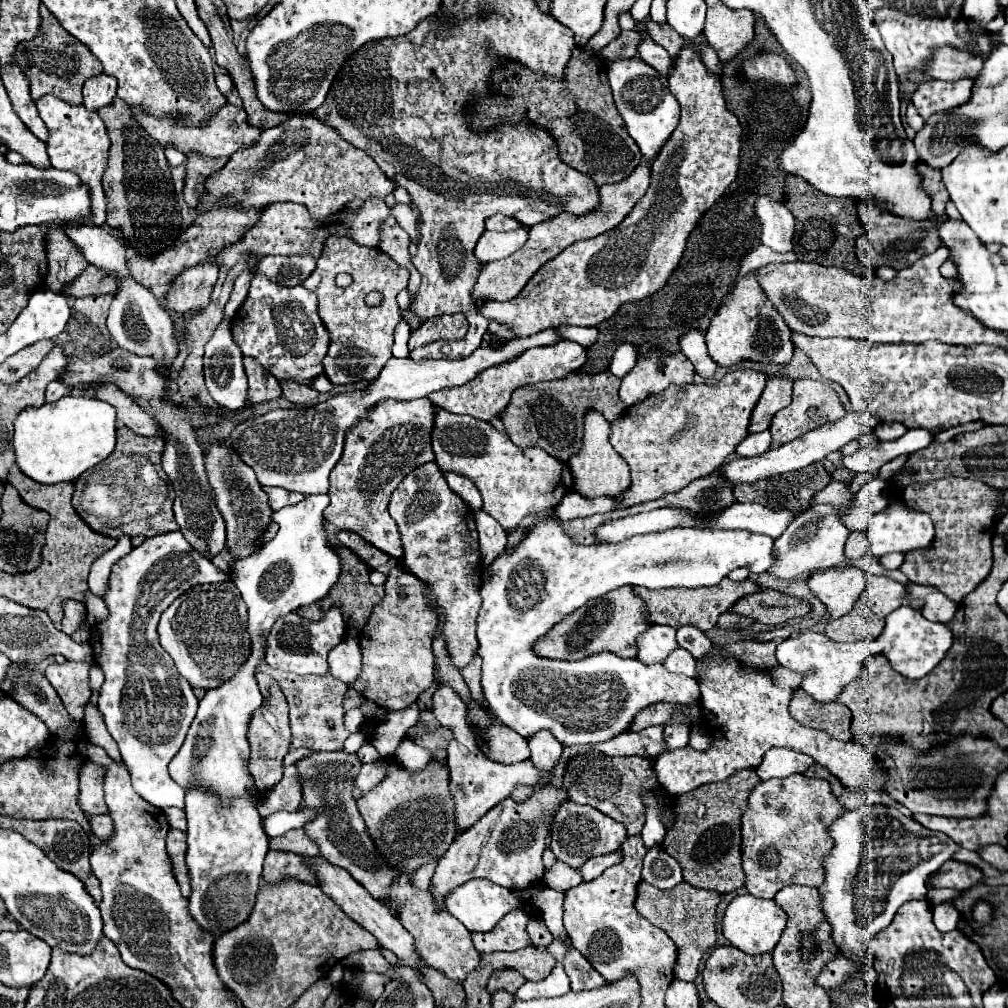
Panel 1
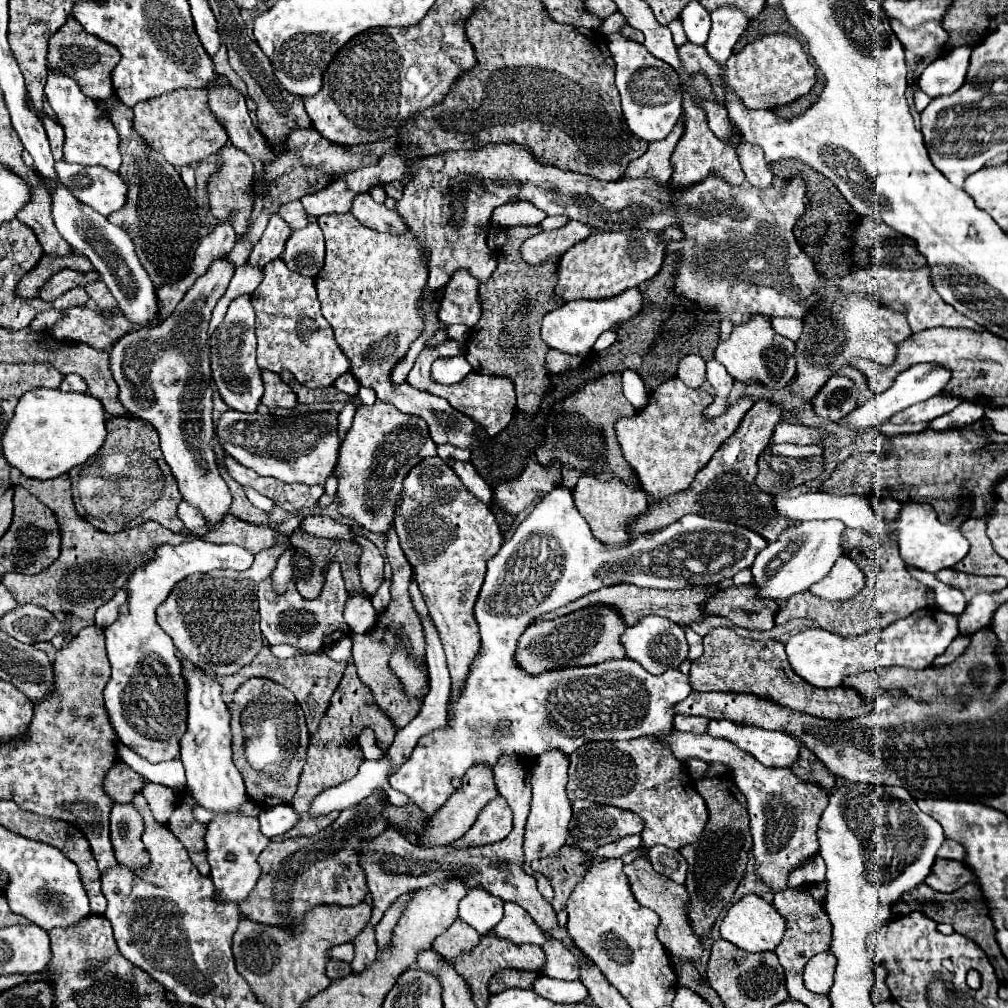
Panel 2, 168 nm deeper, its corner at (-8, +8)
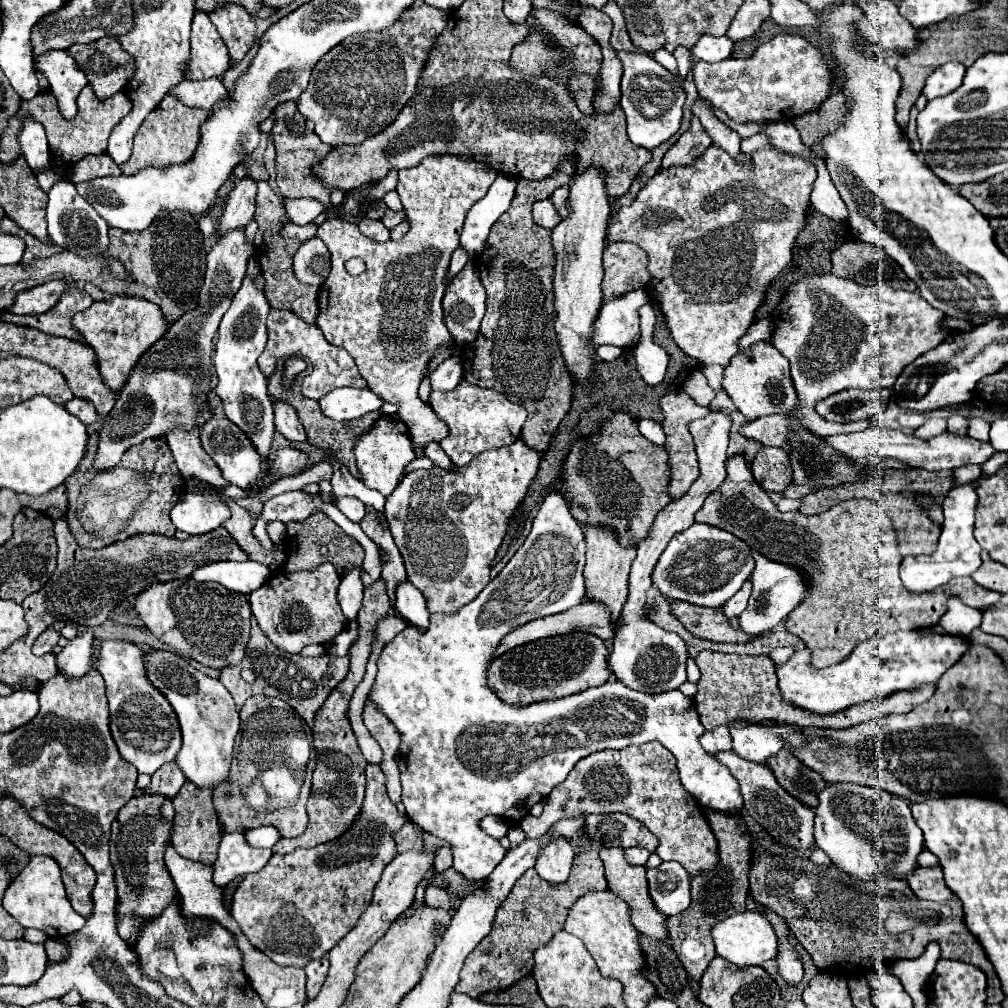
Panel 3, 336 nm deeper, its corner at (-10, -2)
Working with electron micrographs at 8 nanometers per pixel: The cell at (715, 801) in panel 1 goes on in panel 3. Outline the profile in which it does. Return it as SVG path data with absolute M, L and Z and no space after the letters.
M711 810L709 826L719 844L719 868L715 868L705 876L691 878L691 906L685 912L665 920L671 948L685 966L685 972L691 982L699 982L705 968L715 958L715 946L711 942L713 924L737 912L745 912L745 900L749 892L747 872L751 866L751 838L745 832L743 818L739 814L725 814Z

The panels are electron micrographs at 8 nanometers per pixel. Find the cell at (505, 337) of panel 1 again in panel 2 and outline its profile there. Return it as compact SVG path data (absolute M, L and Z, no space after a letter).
M537 226L527 228L507 228L509 240L497 252L497 268L487 284L479 286L479 300L483 306L483 314L479 322L471 328L471 334L465 344L465 358L479 374L503 374L515 382L517 392L517 408L533 414L539 410L541 398L549 388L549 372L543 366L545 354L549 346L539 338L541 318L561 306L553 298L553 290L557 284L557 262L559 258L551 258L545 266L533 268L525 266L519 256L519 246L533 234L541 232Z

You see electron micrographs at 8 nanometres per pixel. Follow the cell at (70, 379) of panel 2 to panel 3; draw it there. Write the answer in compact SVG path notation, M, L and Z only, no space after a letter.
M73 398L71 402L65 404L65 410L73 412L75 418L79 418L85 426L91 426L99 420L99 414L95 412L95 406L89 400L83 400L83 398Z

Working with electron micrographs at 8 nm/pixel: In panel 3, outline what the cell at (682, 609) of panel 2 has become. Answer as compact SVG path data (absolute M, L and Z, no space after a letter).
M585 600L583 604L571 608L571 610L563 612L563 614L553 614L553 616L545 616L545 618L541 618L541 620L531 620L531 622L519 626L519 628L511 630L511 632L499 642L499 646L497 646L493 658L501 656L503 652L507 652L507 650L511 650L511 648L515 648L515 646L521 646L521 644L527 644L527 642L533 642L533 640L539 640L539 638L547 638L547 636L567 634L567 632L587 632L587 634L599 636L601 640L611 640L611 638L615 636L617 628L611 626L611 616L609 616L609 612L607 612L601 604Z

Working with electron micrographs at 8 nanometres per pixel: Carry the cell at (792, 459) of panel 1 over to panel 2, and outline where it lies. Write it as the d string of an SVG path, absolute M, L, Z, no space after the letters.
M933 364L911 366L911 368L907 368L905 372L901 372L895 378L895 382L893 382L893 386L889 390L885 390L883 394L873 396L863 406L857 406L853 412L849 412L845 416L845 422L847 422L847 426L851 426L855 430L867 430L867 428L879 426L883 422L887 422L893 414L897 414L897 412L901 412L901 410L917 404L917 402L923 402L923 400L929 400L929 398L941 394L947 380L949 380L949 372L945 368L941 368L941 366L933 366Z

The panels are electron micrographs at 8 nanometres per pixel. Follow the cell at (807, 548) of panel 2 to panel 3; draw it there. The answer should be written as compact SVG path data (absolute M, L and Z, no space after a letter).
M751 550L751 554L755 560L755 570L751 574L753 592L751 592L745 612L739 616L739 626L745 634L757 638L771 632L807 596L807 584L799 570L785 564L771 562L765 556L761 556L757 550Z

